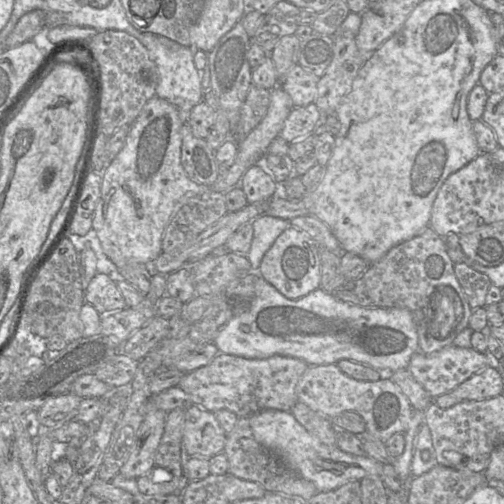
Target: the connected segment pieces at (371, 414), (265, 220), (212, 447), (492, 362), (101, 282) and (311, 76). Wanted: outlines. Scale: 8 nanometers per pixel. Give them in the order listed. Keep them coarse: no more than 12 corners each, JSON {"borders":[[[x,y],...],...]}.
{"borders":[[[309,365],[299,403],[328,418],[358,413],[382,442],[413,410],[390,378],[356,380]],[[267,214],[254,219],[247,258],[258,271],[265,253],[292,225]],[[186,410],[182,444],[190,458],[222,453],[226,436],[213,412]],[[452,344],[406,369],[434,399],[498,361]],[[97,273],[85,303],[106,315],[127,308],[115,280]],[[295,64],[280,85],[294,107],[315,101],[319,78]]]}

